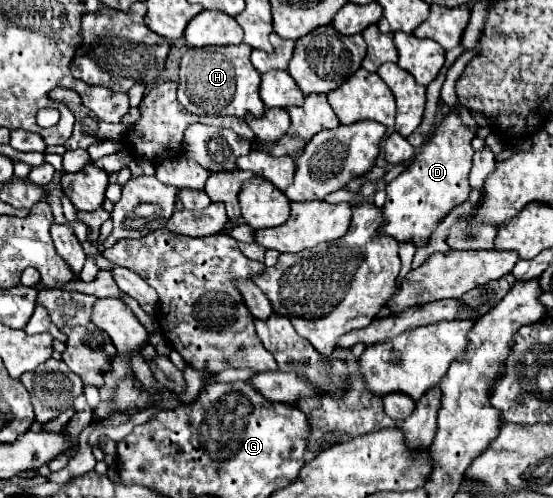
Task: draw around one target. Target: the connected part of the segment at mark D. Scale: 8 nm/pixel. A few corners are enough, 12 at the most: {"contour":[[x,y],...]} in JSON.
{"contour":[[462,104],[388,182],[384,234],[418,248],[472,190]]}

